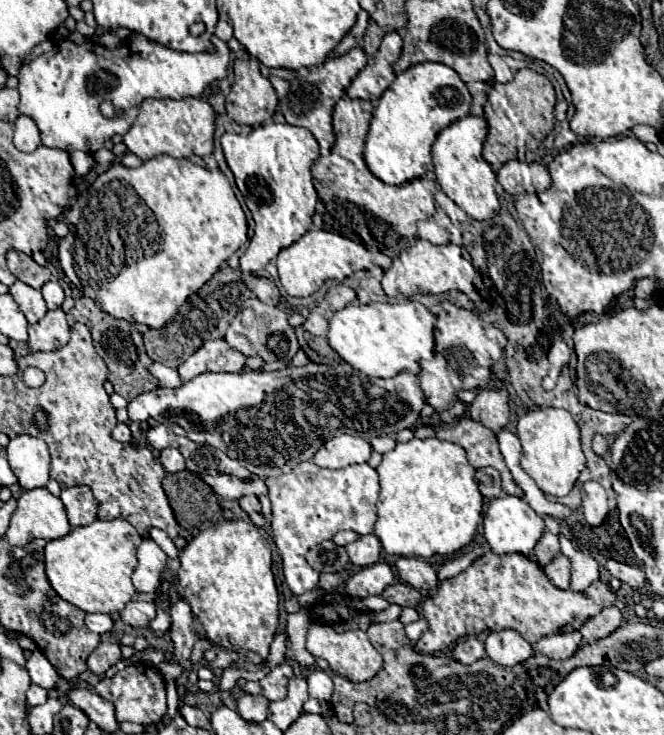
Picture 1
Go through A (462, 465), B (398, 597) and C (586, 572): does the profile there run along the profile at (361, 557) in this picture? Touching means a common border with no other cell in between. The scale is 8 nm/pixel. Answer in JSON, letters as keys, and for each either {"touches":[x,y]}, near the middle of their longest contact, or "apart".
{"A":{"touches":[379,541]},"B":"apart","C":"apart"}

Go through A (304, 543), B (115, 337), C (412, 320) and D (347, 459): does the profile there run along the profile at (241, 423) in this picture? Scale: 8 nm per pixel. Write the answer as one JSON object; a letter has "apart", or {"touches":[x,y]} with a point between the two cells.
{"A":{"touches":[290,470]},"B":{"touches":[143,392]},"C":{"touches":[375,376]},"D":{"touches":[339,435]}}

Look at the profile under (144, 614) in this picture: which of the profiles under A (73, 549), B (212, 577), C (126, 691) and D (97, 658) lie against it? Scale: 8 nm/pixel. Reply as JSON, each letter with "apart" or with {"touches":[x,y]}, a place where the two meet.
{"A":{"touches":[125,604]},"B":"apart","C":"apart","D":"apart"}

